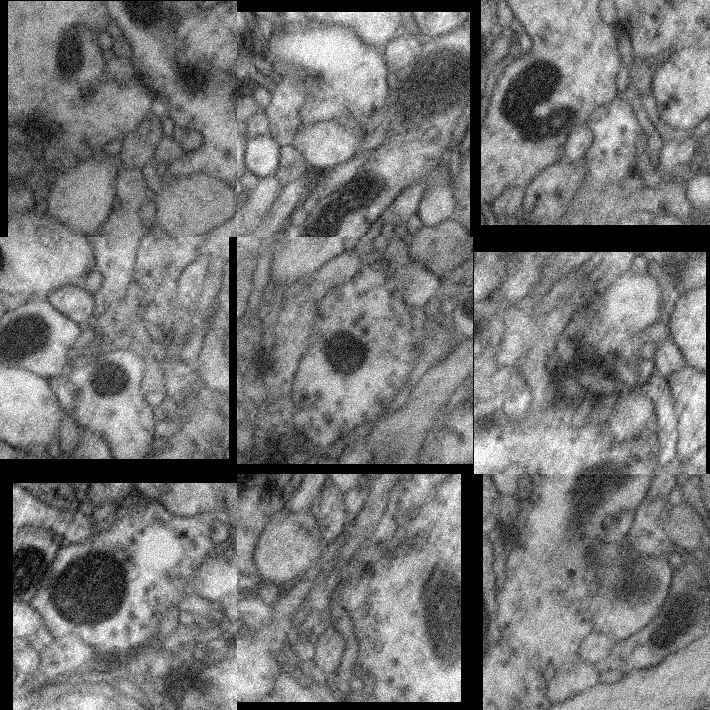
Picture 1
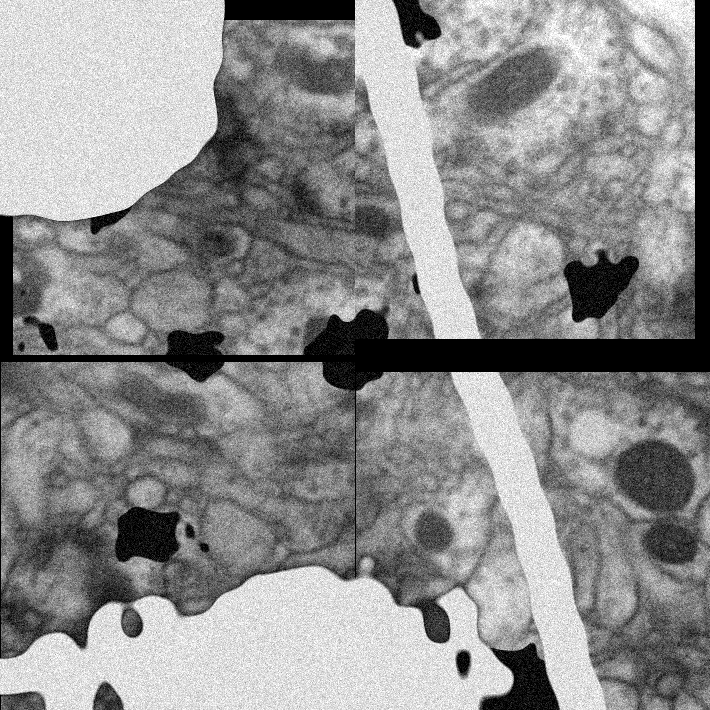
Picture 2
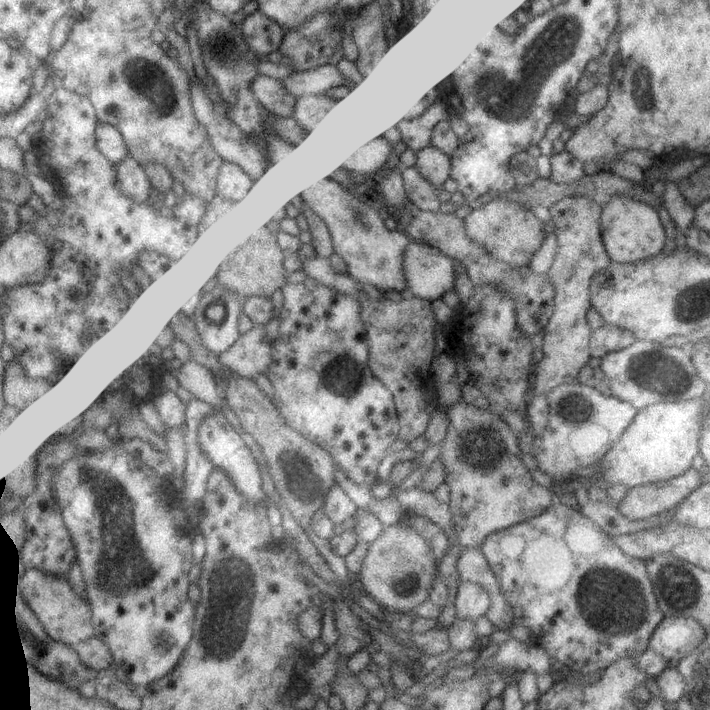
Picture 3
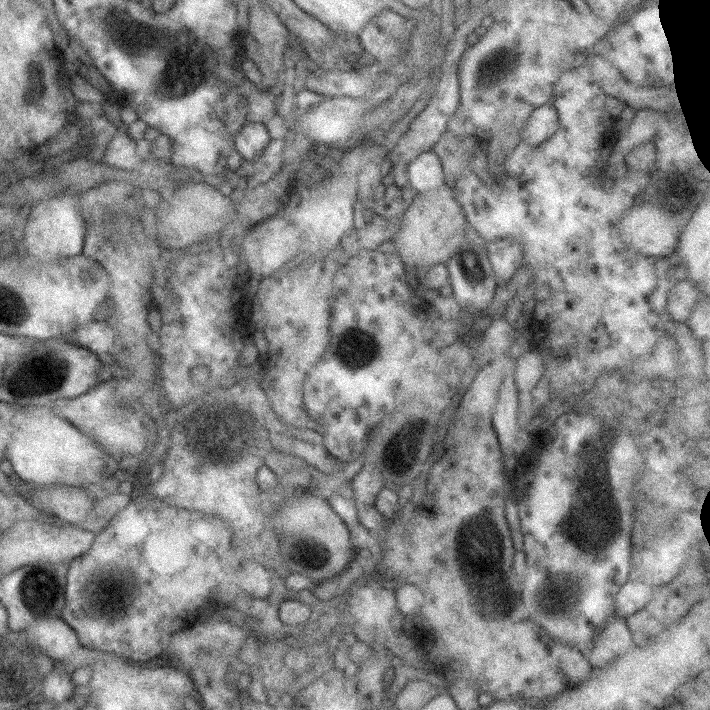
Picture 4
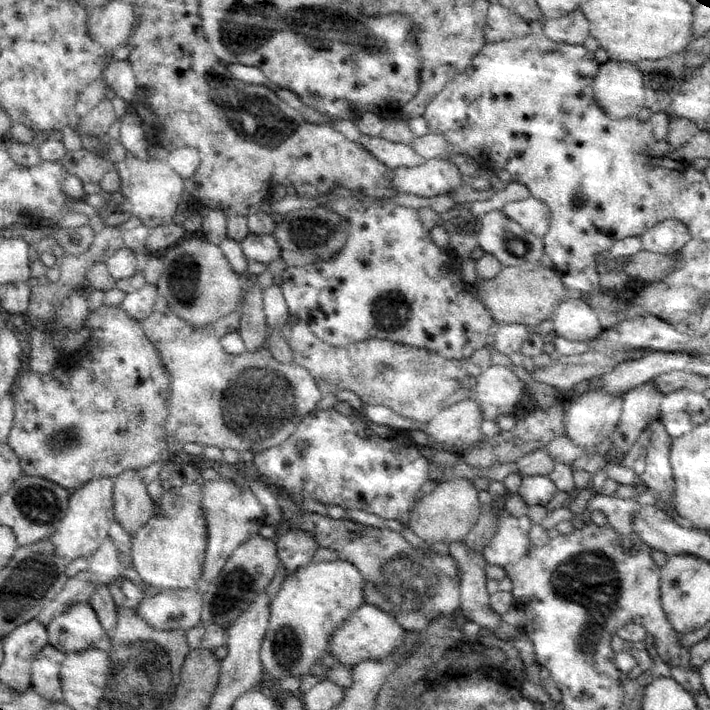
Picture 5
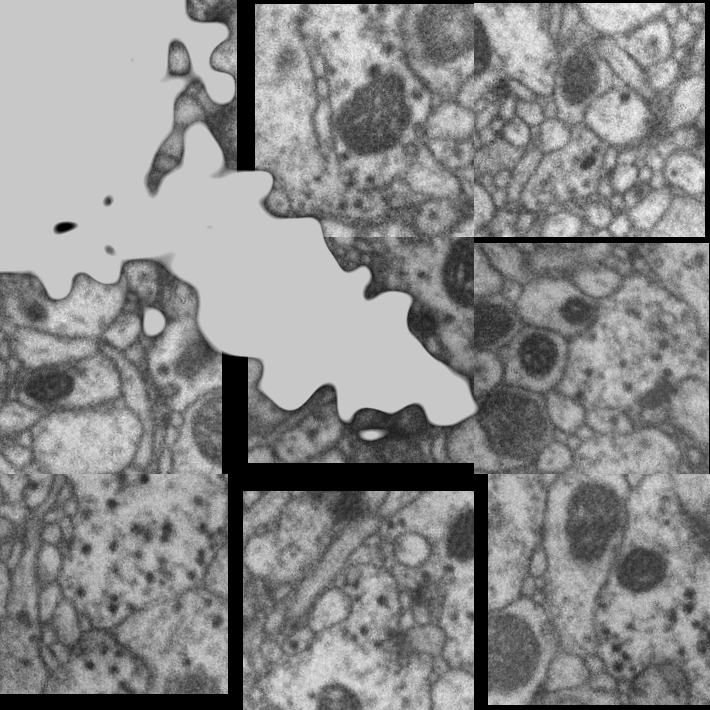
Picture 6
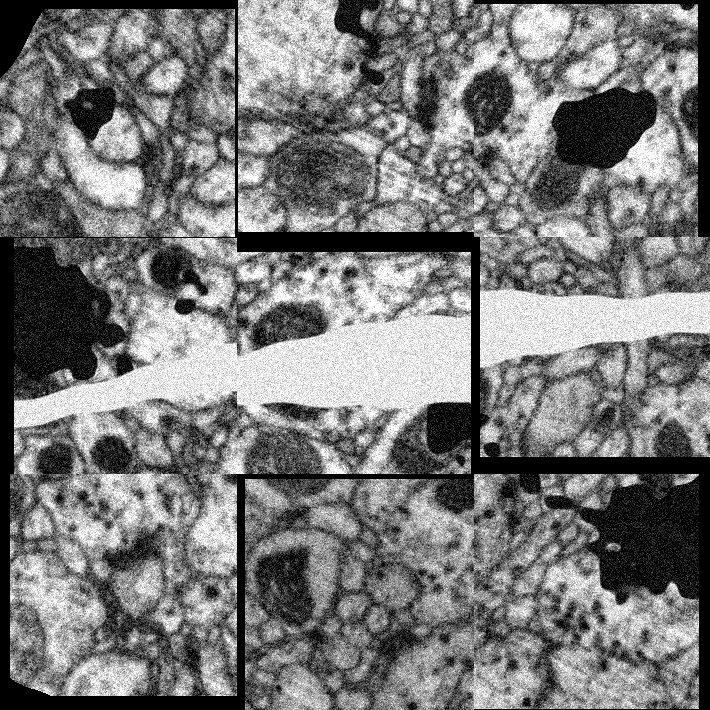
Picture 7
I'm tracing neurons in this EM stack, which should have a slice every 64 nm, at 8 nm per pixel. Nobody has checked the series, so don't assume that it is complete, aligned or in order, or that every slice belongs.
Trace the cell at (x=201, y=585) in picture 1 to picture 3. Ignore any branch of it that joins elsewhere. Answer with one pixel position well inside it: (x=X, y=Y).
(x=472, y=601)

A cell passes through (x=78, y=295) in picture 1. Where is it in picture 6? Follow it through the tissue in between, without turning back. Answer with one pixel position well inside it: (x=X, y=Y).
(x=125, y=330)

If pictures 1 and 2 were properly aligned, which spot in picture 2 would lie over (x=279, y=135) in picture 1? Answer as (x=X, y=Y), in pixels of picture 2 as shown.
(x=120, y=487)

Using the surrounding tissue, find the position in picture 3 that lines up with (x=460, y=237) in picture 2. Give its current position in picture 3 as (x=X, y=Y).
(x=348, y=517)

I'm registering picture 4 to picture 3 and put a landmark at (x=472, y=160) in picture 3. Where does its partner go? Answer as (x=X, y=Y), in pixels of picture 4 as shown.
(x=211, y=137)

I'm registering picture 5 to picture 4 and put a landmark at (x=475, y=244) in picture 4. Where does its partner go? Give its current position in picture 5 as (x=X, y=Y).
(x=532, y=247)

